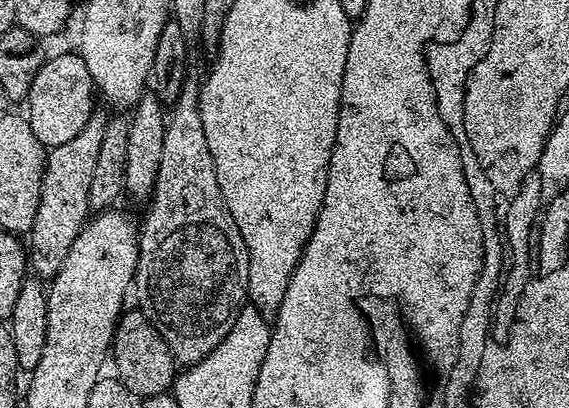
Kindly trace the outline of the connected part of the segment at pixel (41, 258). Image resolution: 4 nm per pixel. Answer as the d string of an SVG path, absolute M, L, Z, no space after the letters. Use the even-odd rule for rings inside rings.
M100 106L93 107L82 130L70 142L65 142L47 153L38 214L30 233L32 245L29 243L26 248L31 271L45 282L52 281L58 270L62 270L62 262L66 262L66 254L70 254L74 238L78 238L89 219L90 181L94 179L94 162L98 158L98 149L102 147L102 134L109 119L109 113L104 113Z

